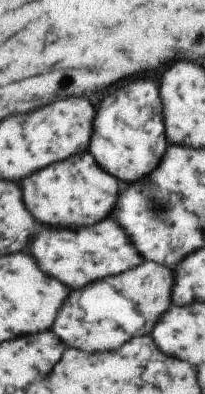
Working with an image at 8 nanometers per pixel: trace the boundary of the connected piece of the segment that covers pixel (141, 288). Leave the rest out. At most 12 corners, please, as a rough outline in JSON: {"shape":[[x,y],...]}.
{"shape":[[154,261],[106,278],[152,328],[172,306],[174,268]]}

